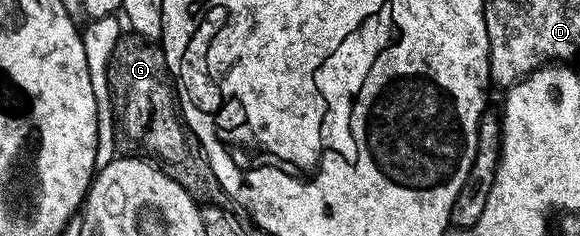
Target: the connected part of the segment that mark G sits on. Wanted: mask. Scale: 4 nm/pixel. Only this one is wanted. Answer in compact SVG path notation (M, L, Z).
M135 33L121 34L108 61L108 87L112 97L113 137L121 156L147 159L171 179L176 167L205 159L200 142L191 135L180 114L163 46Z

